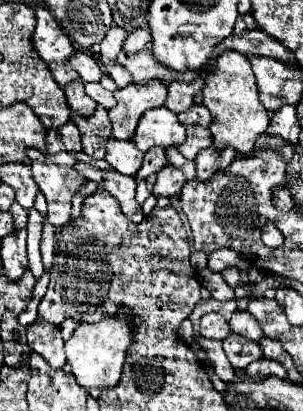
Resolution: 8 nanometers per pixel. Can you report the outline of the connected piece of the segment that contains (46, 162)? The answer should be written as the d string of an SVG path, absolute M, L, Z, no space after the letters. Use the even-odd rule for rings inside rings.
M27 149L27 155L31 159L33 179L49 203L47 219L51 225L63 227L71 221L71 199L85 179L73 169L75 159L71 153L45 155L37 149Z

